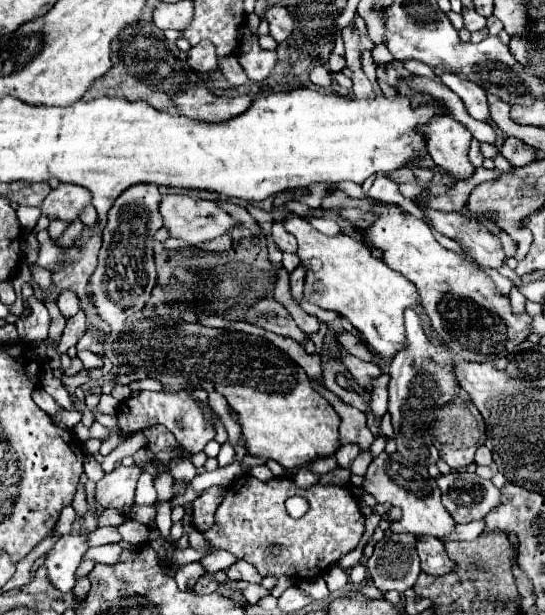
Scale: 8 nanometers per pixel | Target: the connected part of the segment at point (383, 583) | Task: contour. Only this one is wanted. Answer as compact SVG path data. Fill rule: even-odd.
M385 531L385 539L381 539L379 543L375 543L375 551L373 555L367 559L367 573L373 579L375 587L381 591L389 591L395 589L399 593L403 593L405 589L413 587L421 567L419 567L419 555L415 551L415 537L413 535L405 535L405 533L391 533Z

